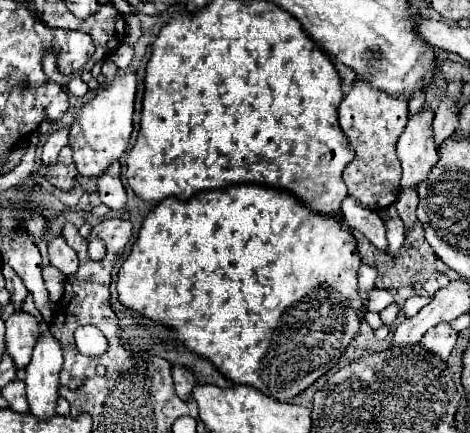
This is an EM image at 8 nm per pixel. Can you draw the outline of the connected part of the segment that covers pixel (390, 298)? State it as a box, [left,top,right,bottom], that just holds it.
[368,289,394,311]

